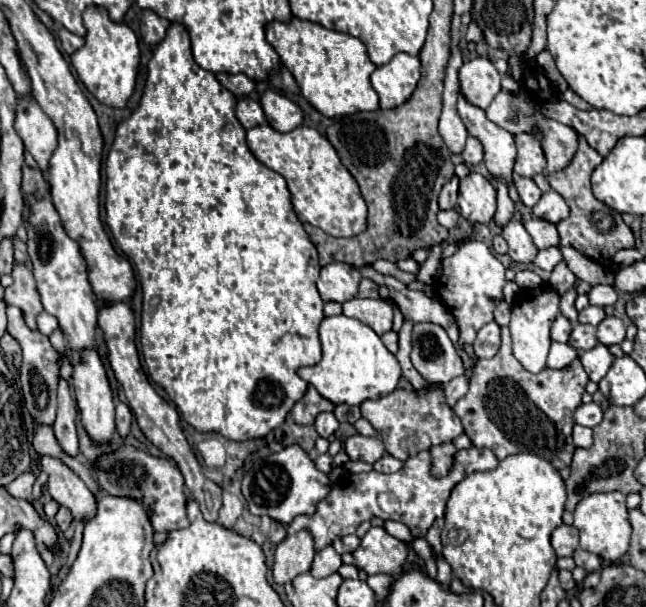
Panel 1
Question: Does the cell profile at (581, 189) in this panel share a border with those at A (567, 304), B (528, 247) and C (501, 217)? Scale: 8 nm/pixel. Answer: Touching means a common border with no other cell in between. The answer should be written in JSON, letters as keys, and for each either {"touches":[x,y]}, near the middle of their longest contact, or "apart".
{"A":"apart","B":"apart","C":"apart"}

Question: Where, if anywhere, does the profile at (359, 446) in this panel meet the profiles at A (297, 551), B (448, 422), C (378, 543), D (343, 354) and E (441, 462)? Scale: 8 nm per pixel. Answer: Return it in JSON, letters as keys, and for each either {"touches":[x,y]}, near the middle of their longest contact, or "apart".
{"A":"apart","B":{"touches":[383,442]},"C":"apart","D":"apart","E":"apart"}

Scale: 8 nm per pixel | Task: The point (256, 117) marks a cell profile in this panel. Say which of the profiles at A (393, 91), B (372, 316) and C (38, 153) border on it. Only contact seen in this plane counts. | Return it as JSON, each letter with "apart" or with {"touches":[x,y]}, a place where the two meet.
{"A":"apart","B":"apart","C":"apart"}

